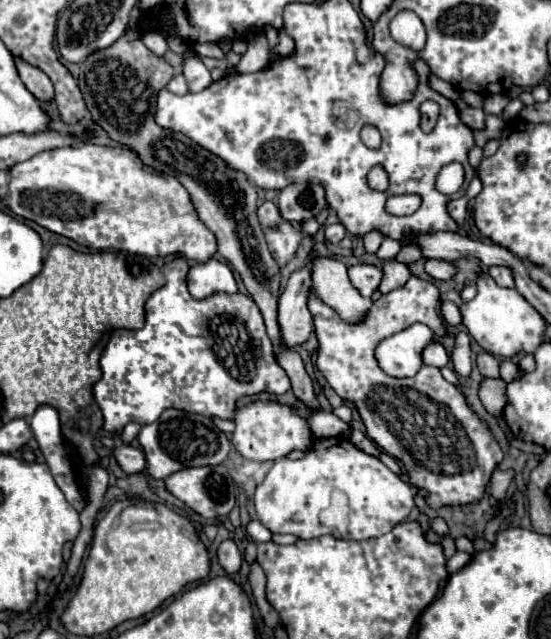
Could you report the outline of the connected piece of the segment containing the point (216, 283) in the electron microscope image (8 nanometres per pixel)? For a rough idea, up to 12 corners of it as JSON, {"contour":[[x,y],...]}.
{"contour":[[216,259],[190,267],[194,299],[238,293],[230,267]]}

